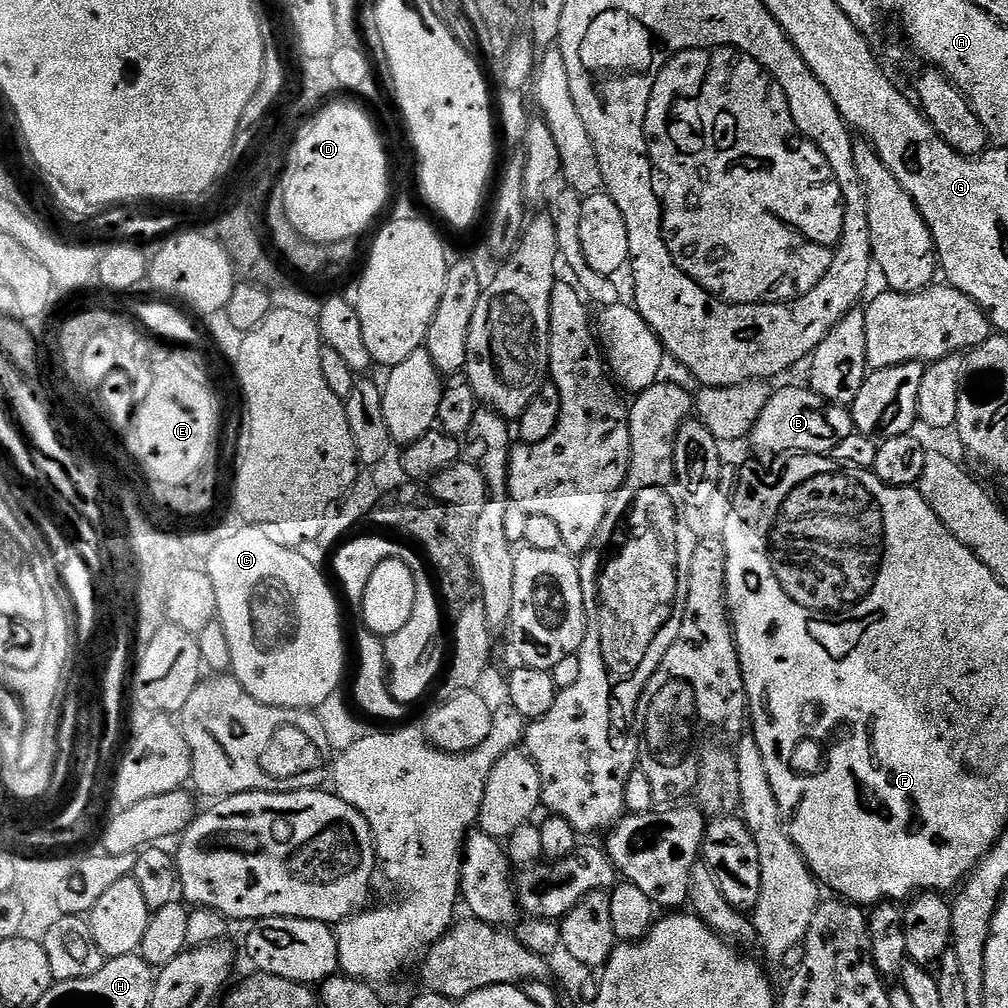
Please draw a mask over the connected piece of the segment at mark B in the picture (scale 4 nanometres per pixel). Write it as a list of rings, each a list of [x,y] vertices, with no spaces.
[[[785,388],[773,391],[769,395],[766,406],[762,410],[762,414],[758,414],[756,424],[752,427],[750,433],[750,441],[760,452],[760,454],[830,454],[834,450],[834,446],[838,446],[838,442],[842,442],[842,438],[850,438],[850,434],[854,430],[852,422],[852,413],[843,404],[830,404],[827,400],[823,400],[817,392],[811,388]]]

